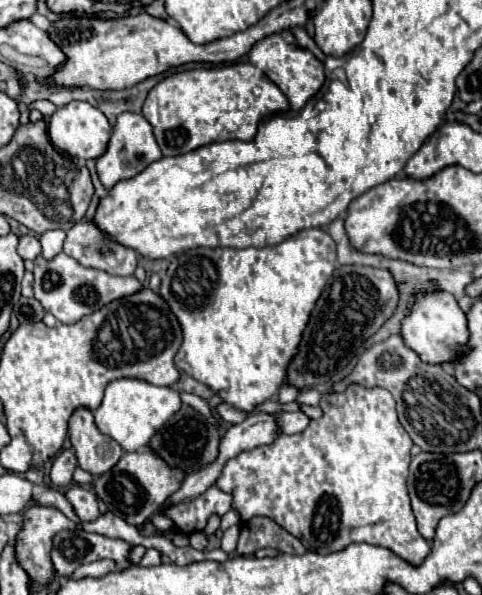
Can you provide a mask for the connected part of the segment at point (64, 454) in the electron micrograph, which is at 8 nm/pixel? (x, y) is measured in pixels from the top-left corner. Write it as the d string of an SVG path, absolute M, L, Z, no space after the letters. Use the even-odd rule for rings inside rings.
M63 449L51 467L51 481L53 485L69 485L73 481L73 471L77 467L77 457L73 449Z

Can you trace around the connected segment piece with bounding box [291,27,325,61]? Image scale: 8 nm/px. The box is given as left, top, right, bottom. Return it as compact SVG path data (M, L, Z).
M293 27L291 31L293 31L293 35L297 37L297 43L299 43L301 47L305 47L305 49L309 49L311 53L315 53L315 57L317 57L317 59L321 59L321 61L325 59L325 55L321 53L321 49L319 49L317 45L315 45L315 41L313 41L313 39L311 39L311 37L307 35L307 31L305 31L303 27Z

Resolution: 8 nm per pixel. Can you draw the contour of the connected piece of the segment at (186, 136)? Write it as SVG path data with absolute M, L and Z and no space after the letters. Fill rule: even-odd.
M231 63L231 65L209 67L209 69L187 69L187 71L173 73L163 81L159 81L149 91L143 105L143 115L151 123L163 155L183 155L201 145L229 141L229 139L249 141L257 133L261 119L285 111L289 111L289 101L285 93L253 63Z

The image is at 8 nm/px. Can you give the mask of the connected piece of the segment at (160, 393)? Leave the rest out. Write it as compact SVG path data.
M117 379L107 385L105 397L95 411L95 423L101 433L113 437L125 451L139 451L179 409L181 397L173 387L157 387L141 379Z

